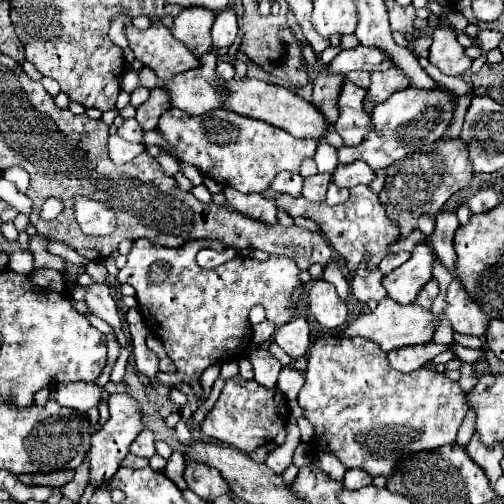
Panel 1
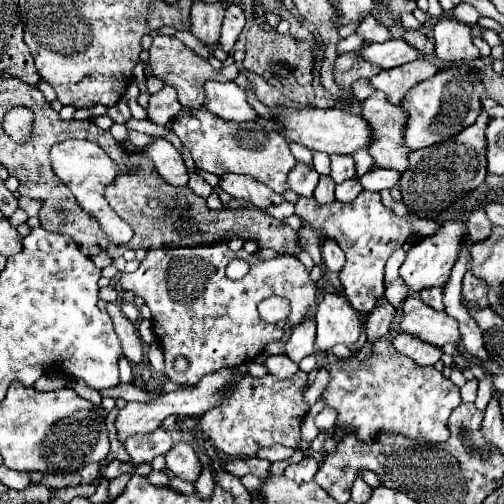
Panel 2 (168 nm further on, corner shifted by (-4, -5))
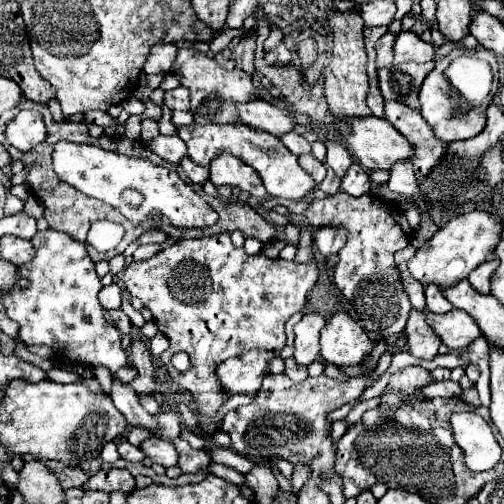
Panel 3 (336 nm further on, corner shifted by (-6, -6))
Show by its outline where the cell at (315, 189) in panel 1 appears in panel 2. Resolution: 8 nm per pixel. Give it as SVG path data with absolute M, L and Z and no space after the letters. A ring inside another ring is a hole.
M321 176L317 188L315 188L315 200L319 204L327 204L327 202L333 202L335 200L335 182L331 180L331 176Z

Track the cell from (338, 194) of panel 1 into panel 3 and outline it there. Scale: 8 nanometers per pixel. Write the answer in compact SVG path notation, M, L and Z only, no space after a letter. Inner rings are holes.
M353 163L347 171L347 175L341 179L341 191L353 195L353 197L361 197L365 193L369 193L371 189L371 181L367 177L367 171L363 167L359 167L359 163Z

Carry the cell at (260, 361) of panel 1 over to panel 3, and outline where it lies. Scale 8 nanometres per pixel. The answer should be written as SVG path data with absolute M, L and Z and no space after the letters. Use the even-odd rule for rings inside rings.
M289 357L289 359L285 359L285 375L287 375L289 379L293 379L295 383L299 383L299 381L303 381L303 379L307 377L307 367L297 365L295 359Z

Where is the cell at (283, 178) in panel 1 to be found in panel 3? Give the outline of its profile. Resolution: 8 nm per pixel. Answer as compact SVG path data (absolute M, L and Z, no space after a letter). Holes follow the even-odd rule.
M301 155L301 157L299 157L299 165L315 179L317 185L319 185L319 181L325 177L325 167L323 167L313 155Z

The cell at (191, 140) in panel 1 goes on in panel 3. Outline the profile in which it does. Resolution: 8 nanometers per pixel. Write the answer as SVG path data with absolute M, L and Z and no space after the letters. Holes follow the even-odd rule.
M193 123L189 127L179 127L179 137L185 141L191 161L205 167L205 169L211 167L211 161L219 153L229 153L229 155L239 157L243 163L247 163L249 167L253 167L261 175L267 193L273 197L301 199L311 189L315 189L315 181L311 179L311 175L307 175L299 167L297 157L291 155L291 151L287 151L287 147L281 143L281 139L277 135L271 135L267 131L259 131L259 129L253 129L243 123L229 123L229 125Z

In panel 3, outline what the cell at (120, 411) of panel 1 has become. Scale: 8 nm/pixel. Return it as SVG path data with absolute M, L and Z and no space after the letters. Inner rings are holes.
M249 351L241 359L227 359L217 365L217 381L227 395L255 395L263 377L269 373L271 351Z

